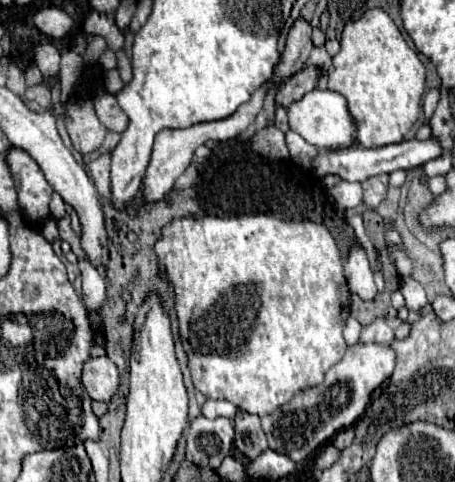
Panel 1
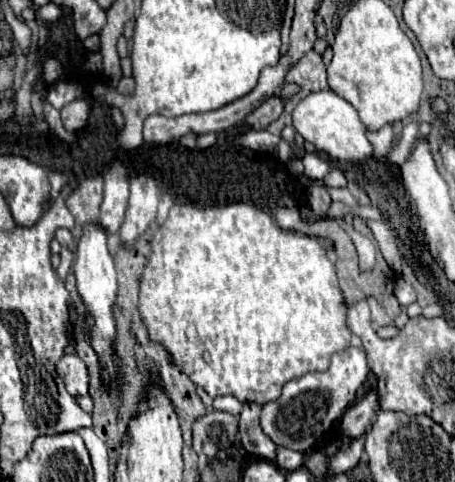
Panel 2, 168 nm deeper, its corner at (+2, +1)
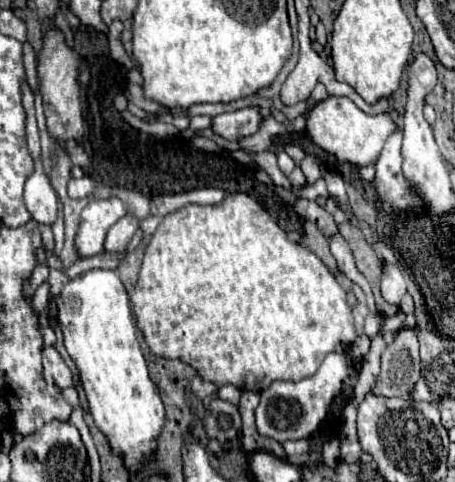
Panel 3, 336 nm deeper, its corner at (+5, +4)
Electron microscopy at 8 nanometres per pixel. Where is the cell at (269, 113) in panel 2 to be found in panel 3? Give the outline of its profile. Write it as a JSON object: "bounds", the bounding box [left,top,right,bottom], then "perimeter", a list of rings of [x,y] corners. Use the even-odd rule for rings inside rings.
{"bounds":[212,108,260,140],"perimeter":[[[240,108],[212,118],[212,130],[226,140],[242,140],[260,128],[260,114],[256,108]]]}

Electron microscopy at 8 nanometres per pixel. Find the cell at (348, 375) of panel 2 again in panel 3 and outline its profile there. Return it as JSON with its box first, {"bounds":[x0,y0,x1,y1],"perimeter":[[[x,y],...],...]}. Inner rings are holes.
{"bounds":[256,352,348,444],"perimeter":[[[332,352],[326,356],[326,360],[322,362],[322,366],[314,376],[308,376],[300,382],[272,382],[266,390],[260,392],[260,404],[256,408],[258,434],[274,438],[280,444],[286,440],[308,438],[324,420],[328,406],[340,392],[346,374],[348,374],[346,356]]]}

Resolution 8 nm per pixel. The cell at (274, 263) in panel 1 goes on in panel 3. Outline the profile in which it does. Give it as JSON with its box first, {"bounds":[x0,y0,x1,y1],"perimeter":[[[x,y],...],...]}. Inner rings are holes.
{"bounds":[132,194,356,392],"perimeter":[[[232,194],[230,198],[226,198],[218,206],[186,204],[180,210],[164,216],[158,230],[150,238],[150,244],[146,246],[146,254],[144,254],[144,262],[142,262],[142,268],[138,274],[138,282],[136,282],[134,292],[132,292],[132,304],[134,304],[138,328],[140,328],[144,340],[154,356],[170,358],[170,360],[174,360],[174,358],[184,360],[186,364],[196,368],[196,372],[204,380],[214,382],[216,386],[234,384],[240,390],[262,392],[274,380],[296,382],[296,380],[308,378],[318,370],[318,366],[322,364],[326,354],[330,354],[336,348],[336,344],[352,344],[356,340],[354,318],[352,318],[352,310],[346,302],[346,292],[336,282],[334,274],[324,266],[324,262],[314,252],[306,250],[304,246],[300,246],[296,242],[290,242],[286,238],[286,232],[276,224],[276,220],[272,220],[268,212],[260,210],[260,206],[248,194]]]}

